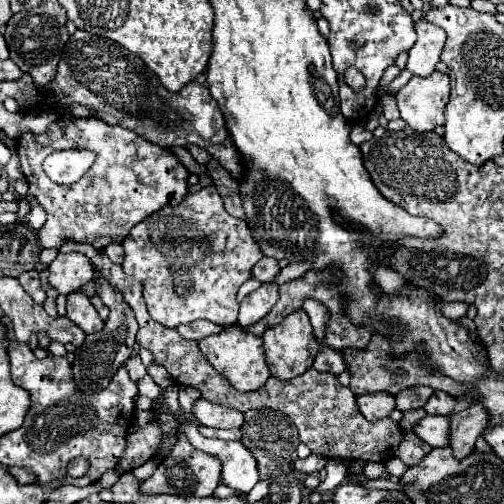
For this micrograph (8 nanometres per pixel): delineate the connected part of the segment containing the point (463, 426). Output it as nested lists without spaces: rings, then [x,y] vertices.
[[[480,404],[468,406],[450,420],[450,448],[458,460],[474,452],[474,444],[488,424],[488,414]]]

